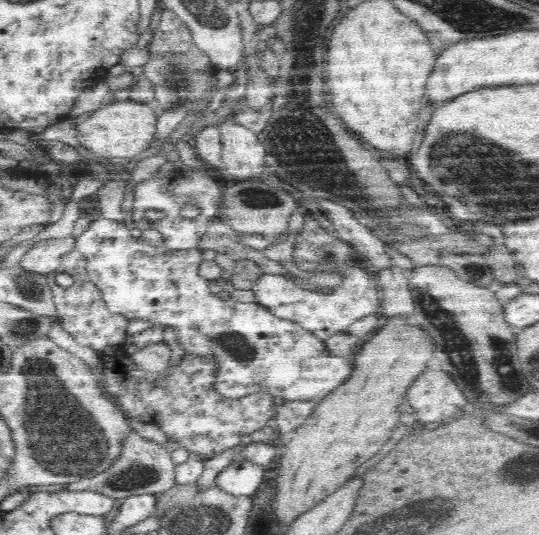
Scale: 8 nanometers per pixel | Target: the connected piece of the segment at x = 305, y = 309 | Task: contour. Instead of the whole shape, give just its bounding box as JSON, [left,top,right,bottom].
[254,263,381,340]

